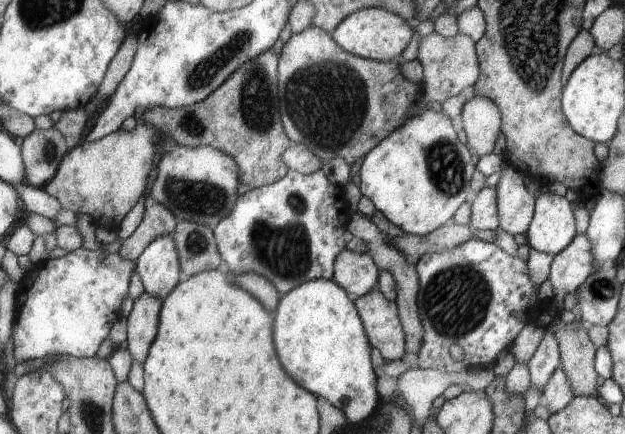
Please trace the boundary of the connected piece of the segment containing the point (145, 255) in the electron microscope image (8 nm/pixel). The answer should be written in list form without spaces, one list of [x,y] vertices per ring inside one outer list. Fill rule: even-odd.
[[[162,234],[149,243],[135,261],[145,291],[162,300],[178,286],[182,264],[178,263],[176,246],[173,235]]]

